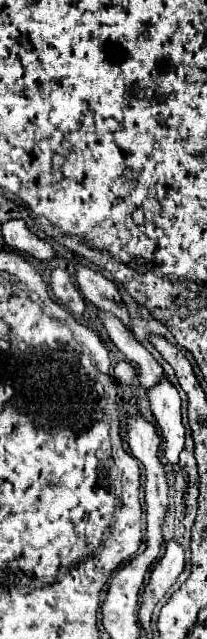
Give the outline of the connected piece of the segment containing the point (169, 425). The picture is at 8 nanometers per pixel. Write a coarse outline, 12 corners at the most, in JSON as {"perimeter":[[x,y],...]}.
{"perimeter":[[166,375],[148,391],[164,455],[176,465],[184,449],[178,389]]}

